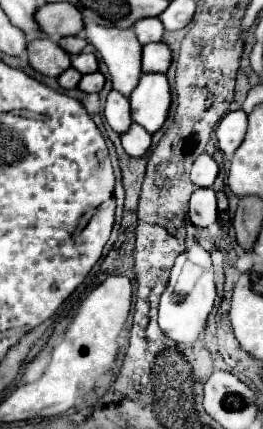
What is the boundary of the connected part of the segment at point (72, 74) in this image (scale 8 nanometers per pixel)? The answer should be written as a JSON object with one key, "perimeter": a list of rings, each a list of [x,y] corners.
{"perimeter":[[[69,67],[63,75],[57,77],[57,81],[59,81],[59,85],[63,89],[75,89],[77,83],[79,83],[79,79],[81,79],[81,73],[77,69],[73,69],[73,67]]]}

